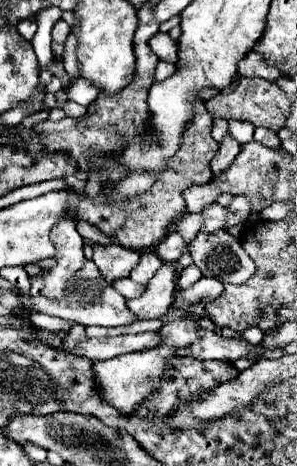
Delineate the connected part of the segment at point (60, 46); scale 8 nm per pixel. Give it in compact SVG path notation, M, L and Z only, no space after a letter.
M60 19L52 28L52 50L54 54L60 58L62 56L62 50L64 50L64 42L68 38L68 34L71 32L71 27Z

